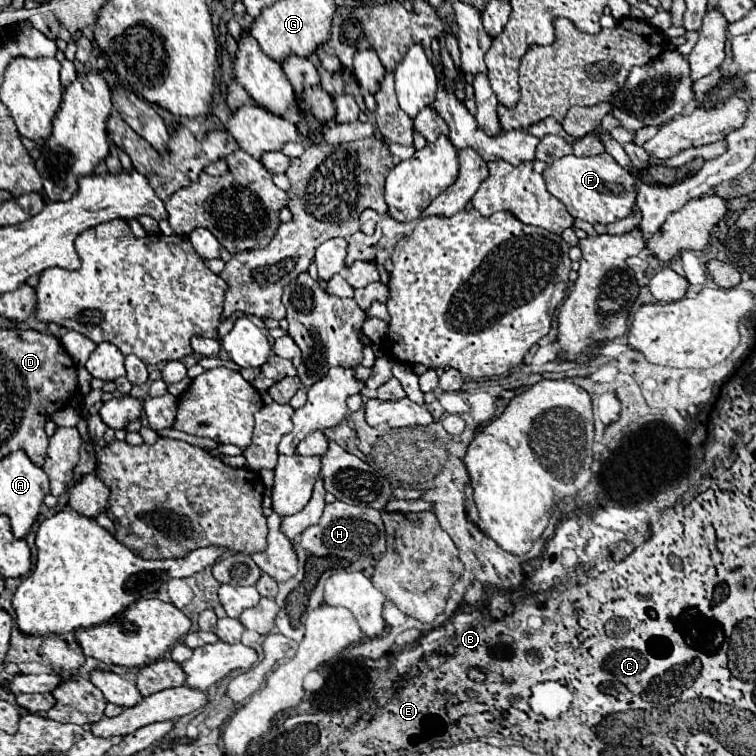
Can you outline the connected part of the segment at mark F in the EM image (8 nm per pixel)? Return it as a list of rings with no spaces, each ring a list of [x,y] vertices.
[[[601,153],[601,155],[595,155],[595,157],[567,155],[567,157],[553,161],[545,169],[543,177],[545,177],[545,183],[547,183],[547,191],[551,195],[555,195],[567,207],[567,211],[573,217],[589,221],[591,225],[595,225],[595,223],[609,225],[613,221],[619,221],[623,217],[633,215],[633,207],[637,203],[637,185],[639,183],[669,187],[669,185],[683,181],[685,177],[695,175],[703,167],[703,163],[705,161],[701,157],[695,157],[693,161],[685,163],[683,167],[647,165],[643,169],[637,169],[637,167],[623,169],[609,153]]]

